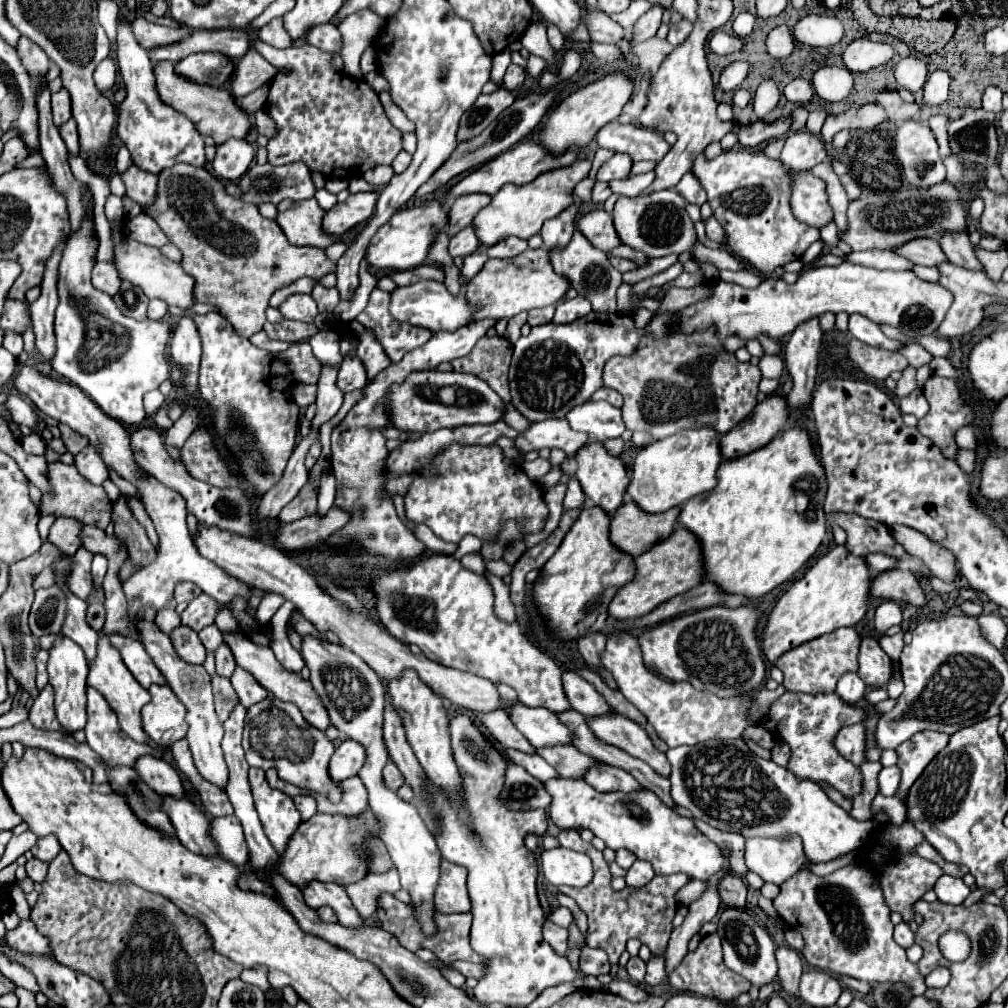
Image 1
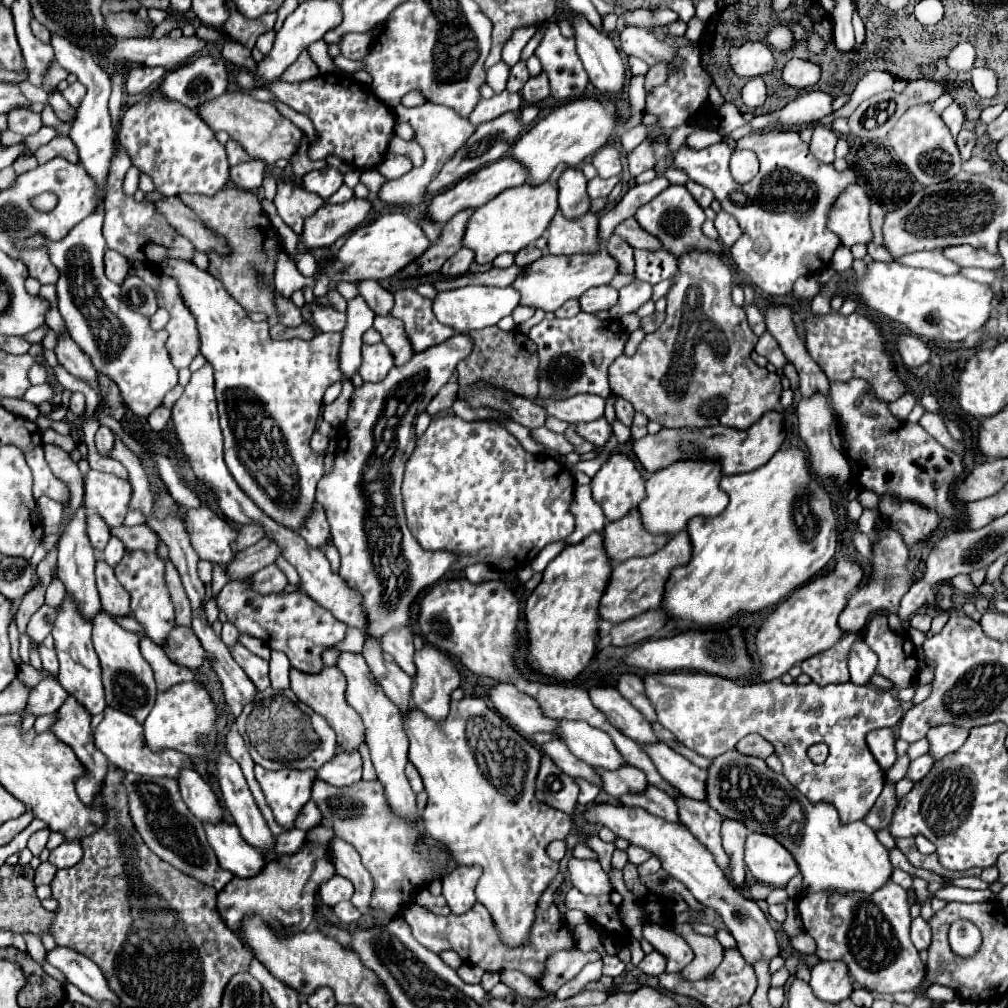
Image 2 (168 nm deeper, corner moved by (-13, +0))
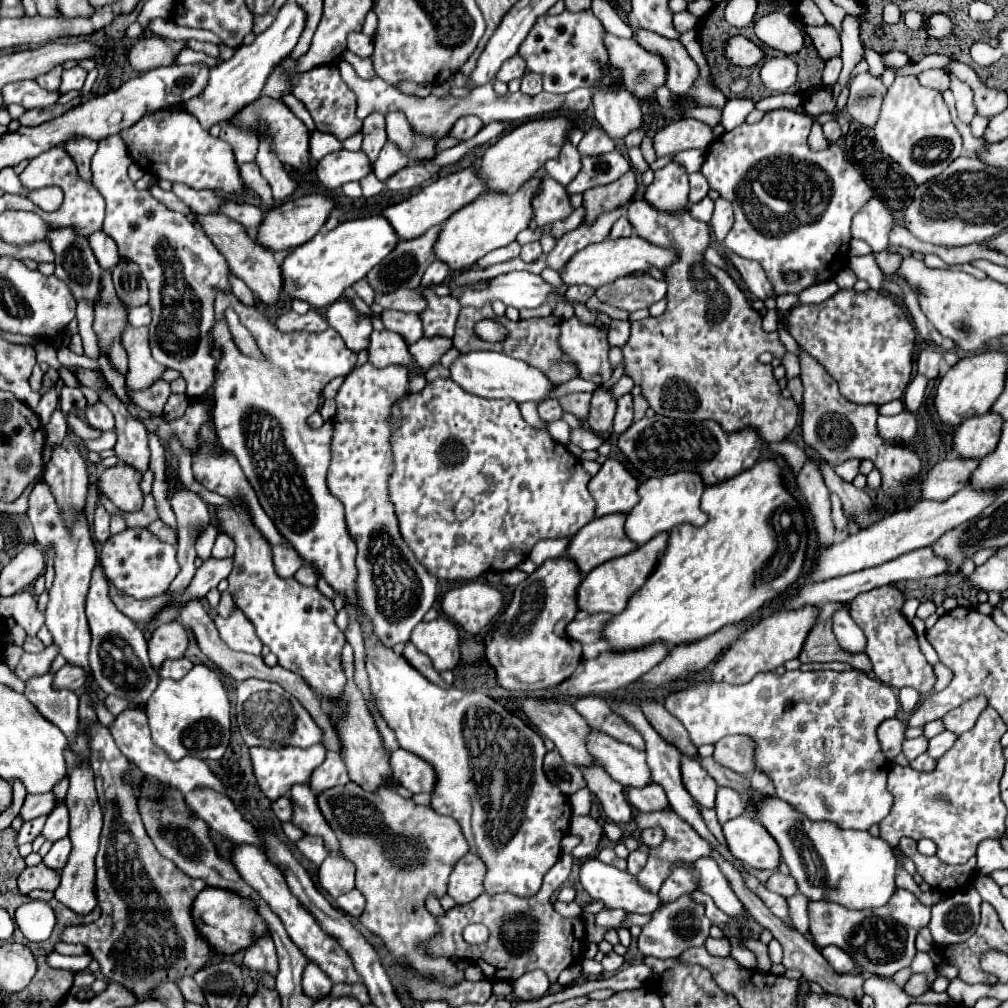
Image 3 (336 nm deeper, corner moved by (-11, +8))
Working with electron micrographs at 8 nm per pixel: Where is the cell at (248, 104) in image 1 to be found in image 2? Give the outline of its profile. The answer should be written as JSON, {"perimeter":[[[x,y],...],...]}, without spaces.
{"perimeter":[[[303,50],[303,54],[283,72],[281,80],[285,78],[287,82],[301,82],[301,80],[309,80],[309,78],[315,78],[319,74],[319,68],[317,64],[311,60],[309,52]]]}

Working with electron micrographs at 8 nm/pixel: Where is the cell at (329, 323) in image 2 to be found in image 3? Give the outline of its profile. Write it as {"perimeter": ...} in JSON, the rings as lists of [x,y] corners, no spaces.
{"perimeter":[[[337,300],[325,312],[327,324],[335,328],[349,350],[359,354],[369,344],[369,334],[373,332],[369,318],[357,318],[349,300]]]}

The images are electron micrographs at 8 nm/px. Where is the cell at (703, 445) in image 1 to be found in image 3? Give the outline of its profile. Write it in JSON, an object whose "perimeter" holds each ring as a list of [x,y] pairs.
{"perimeter":[[[675,472],[661,478],[647,478],[639,486],[639,498],[641,498],[639,504],[627,514],[625,522],[627,536],[637,544],[645,544],[659,532],[669,532],[671,528],[683,522],[691,522],[693,526],[703,526],[709,520],[709,514],[701,510],[703,490],[705,482],[697,472]]]}

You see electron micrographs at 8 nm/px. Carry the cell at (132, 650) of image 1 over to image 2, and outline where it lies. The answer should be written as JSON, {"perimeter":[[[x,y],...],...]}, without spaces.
{"perimeter":[[[147,636],[141,638],[141,654],[155,672],[155,682],[157,682],[159,692],[165,692],[171,686],[193,678],[193,672],[189,668],[183,668],[183,666],[177,666],[175,662],[171,662],[167,658],[167,654],[163,652],[163,648],[155,646]]]}

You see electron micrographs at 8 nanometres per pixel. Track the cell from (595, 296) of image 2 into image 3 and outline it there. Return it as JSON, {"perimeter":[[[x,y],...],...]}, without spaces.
{"perimeter":[[[631,274],[617,278],[611,284],[599,286],[595,290],[595,296],[615,308],[635,312],[639,308],[649,308],[651,304],[661,300],[665,292],[667,286],[663,280],[657,280],[649,274]]]}

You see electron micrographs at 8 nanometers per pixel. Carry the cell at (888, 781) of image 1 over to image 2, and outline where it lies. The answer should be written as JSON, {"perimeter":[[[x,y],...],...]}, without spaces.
{"perimeter":[[[923,754],[919,760],[913,760],[911,766],[909,766],[909,772],[907,776],[913,780],[913,782],[919,782],[935,764],[935,758],[931,758],[931,754]]]}

